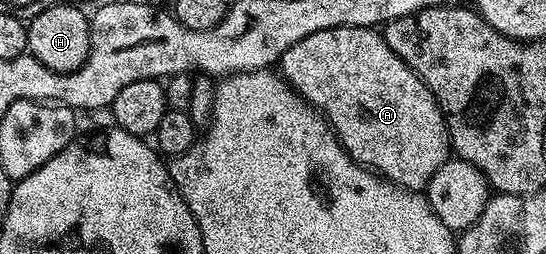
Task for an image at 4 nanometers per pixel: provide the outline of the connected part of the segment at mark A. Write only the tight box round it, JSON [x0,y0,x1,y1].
[280,26,451,191]

